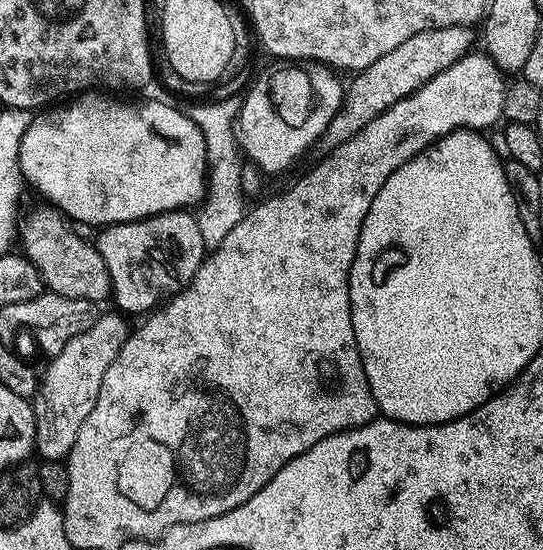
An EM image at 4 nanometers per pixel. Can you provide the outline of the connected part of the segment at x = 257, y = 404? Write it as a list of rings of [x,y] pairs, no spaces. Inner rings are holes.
[[[470,51],[465,57],[459,58],[454,65],[424,82],[414,93],[401,98],[382,114],[376,115],[358,134],[331,148],[326,153],[327,157],[315,169],[308,170],[291,189],[260,202],[251,213],[250,210],[243,212],[240,223],[236,223],[236,227],[232,227],[232,231],[225,237],[224,243],[218,245],[203,260],[190,284],[173,294],[161,307],[155,308],[143,320],[147,321],[139,329],[137,326],[120,347],[119,354],[104,374],[99,398],[87,418],[90,425],[94,425],[98,433],[106,433],[106,437],[118,437],[118,433],[130,433],[130,429],[134,429],[134,433],[138,433],[138,445],[142,445],[142,433],[150,433],[154,441],[150,441],[150,449],[146,449],[146,453],[150,453],[150,457],[170,457],[170,461],[174,461],[174,513],[170,513],[170,497],[166,497],[166,530],[174,526],[174,517],[195,517],[198,521],[206,521],[209,517],[223,517],[228,511],[248,503],[248,499],[252,499],[256,491],[264,488],[272,475],[280,471],[280,467],[296,459],[296,455],[308,451],[308,447],[320,443],[320,439],[330,433],[341,433],[355,425],[366,425],[379,416],[372,387],[368,387],[368,379],[364,375],[362,358],[358,356],[358,344],[352,327],[354,315],[350,299],[350,279],[360,239],[360,227],[364,223],[364,215],[368,215],[368,207],[372,207],[372,199],[376,199],[388,175],[395,173],[417,153],[421,153],[439,137],[454,129],[474,128],[486,131],[494,127],[489,125],[503,120],[507,78],[485,52],[476,52]],[[178,457],[190,457],[190,461],[182,461],[182,465],[194,465],[194,469],[182,469],[182,473],[178,473]]]

